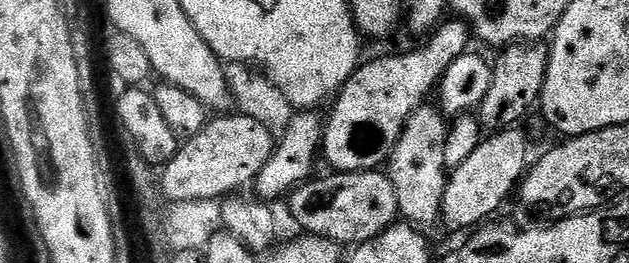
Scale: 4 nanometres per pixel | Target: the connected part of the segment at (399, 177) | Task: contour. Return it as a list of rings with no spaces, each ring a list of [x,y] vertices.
[[[433,104],[421,105],[410,116],[388,162],[388,176],[392,179],[392,187],[396,187],[399,214],[423,231],[429,230],[429,225],[442,221],[442,200],[448,180],[444,163],[448,118],[437,104]]]

